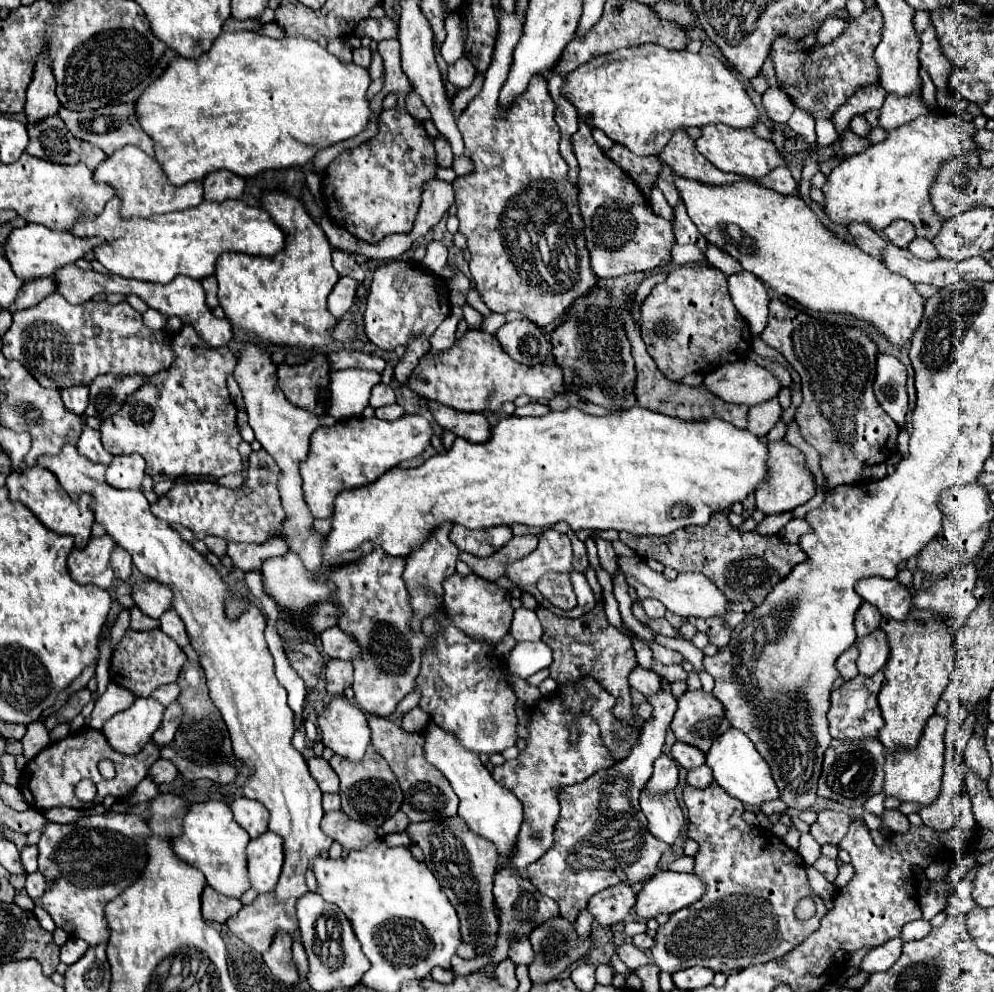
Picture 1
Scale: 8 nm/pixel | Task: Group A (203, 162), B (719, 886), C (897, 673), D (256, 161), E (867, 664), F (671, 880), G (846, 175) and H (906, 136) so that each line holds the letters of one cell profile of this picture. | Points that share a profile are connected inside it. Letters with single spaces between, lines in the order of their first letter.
A D
B
C
E
F
G H

